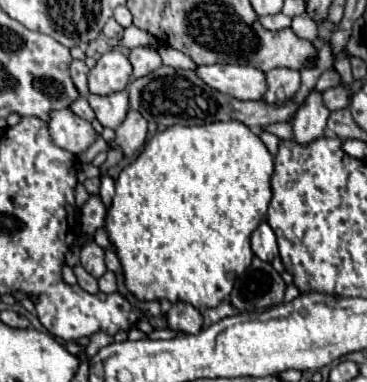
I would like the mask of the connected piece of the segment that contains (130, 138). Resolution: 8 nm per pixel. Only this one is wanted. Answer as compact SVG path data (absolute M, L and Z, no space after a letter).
M129 110L123 124L115 130L113 146L121 146L127 156L131 156L135 150L139 150L147 138L147 120L137 112Z

